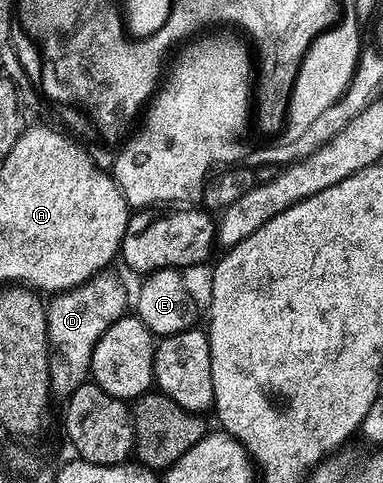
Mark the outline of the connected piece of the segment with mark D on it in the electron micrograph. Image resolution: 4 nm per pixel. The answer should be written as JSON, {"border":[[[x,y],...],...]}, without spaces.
{"border":[[[98,274],[82,285],[71,287],[69,291],[57,294],[53,303],[47,304],[50,348],[48,368],[52,374],[52,391],[57,396],[70,396],[74,389],[85,382],[92,365],[94,345],[98,345],[102,333],[106,333],[114,321],[123,319],[129,310],[130,295],[124,292],[123,285],[114,276],[108,274]]]}

